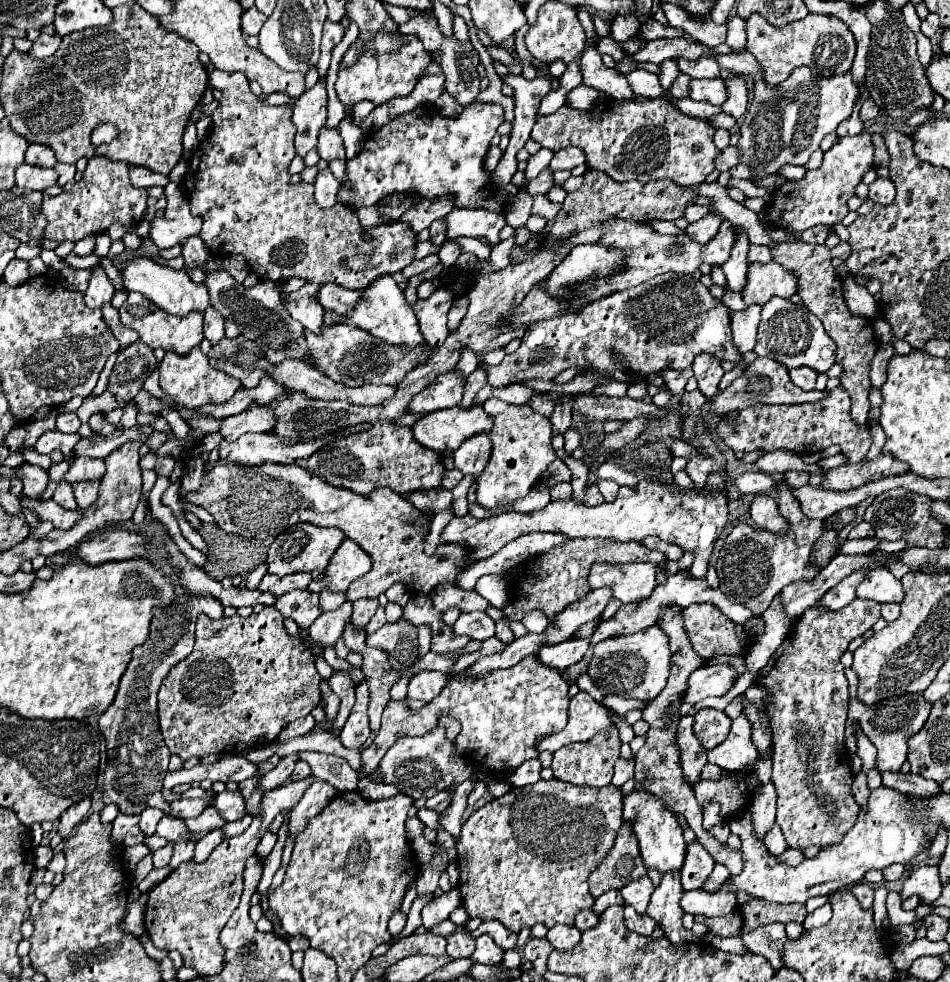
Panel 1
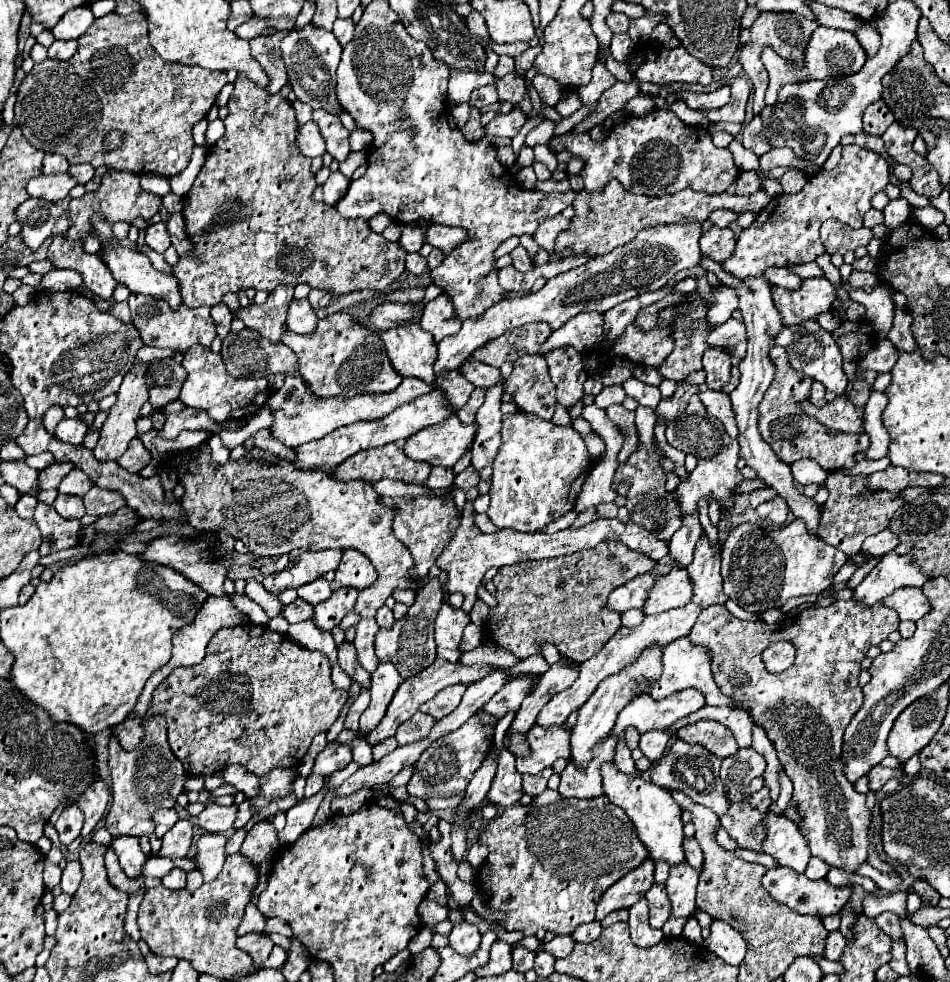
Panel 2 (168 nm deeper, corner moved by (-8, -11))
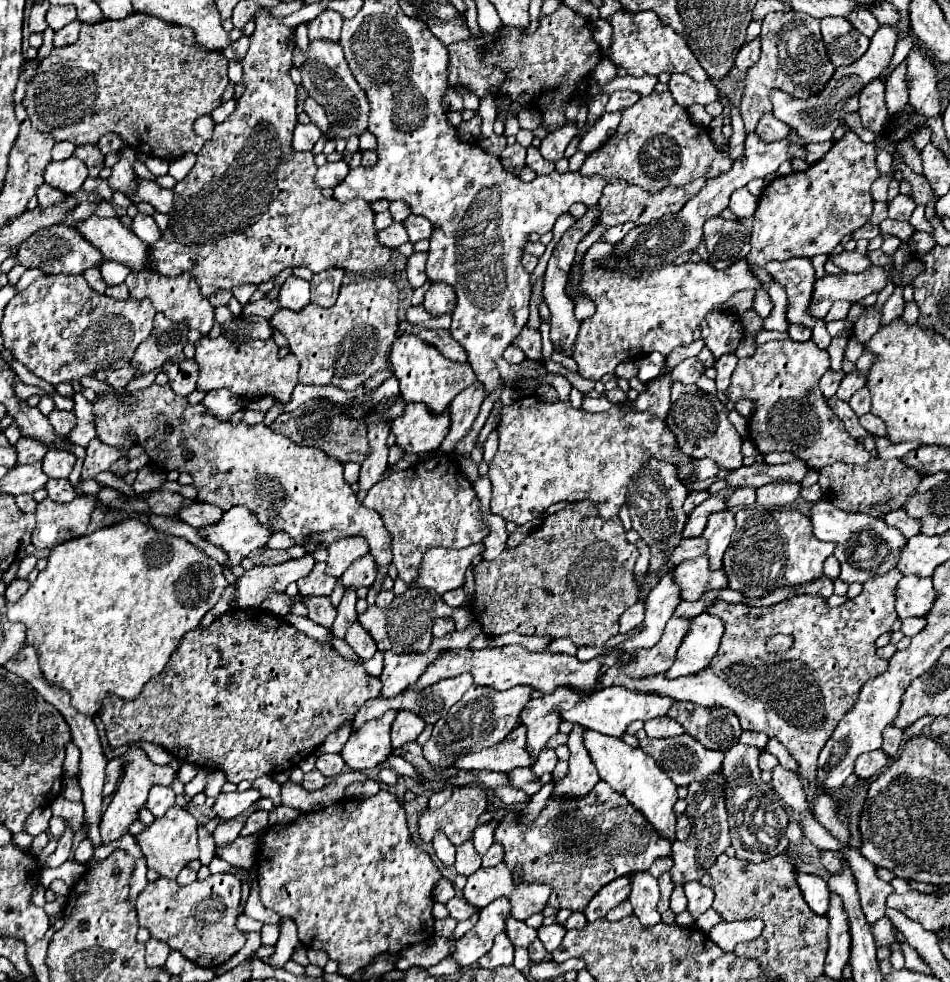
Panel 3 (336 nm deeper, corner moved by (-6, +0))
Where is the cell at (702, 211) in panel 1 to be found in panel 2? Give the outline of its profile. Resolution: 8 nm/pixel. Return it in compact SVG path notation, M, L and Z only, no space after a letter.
M716 209L712 215L710 215L710 221L716 225L716 227L728 227L732 221L738 219L738 213L734 211L728 211L728 209Z

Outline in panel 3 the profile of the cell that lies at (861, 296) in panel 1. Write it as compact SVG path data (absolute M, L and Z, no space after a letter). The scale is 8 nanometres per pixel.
M856 250L854 252L842 252L838 256L830 256L830 260L834 264L838 264L844 272L854 272L854 274L860 274L860 272L866 272L872 264L870 260L864 256L864 254L858 254Z

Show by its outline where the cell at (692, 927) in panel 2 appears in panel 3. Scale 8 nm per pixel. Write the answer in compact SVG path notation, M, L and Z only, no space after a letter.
M676 884L674 892L672 892L672 904L670 904L670 908L672 908L674 914L680 914L680 912L686 910L686 906L688 906L688 900L684 896L684 884Z

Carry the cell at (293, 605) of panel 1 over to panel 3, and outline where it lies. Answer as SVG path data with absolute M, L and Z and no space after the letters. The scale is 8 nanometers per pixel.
M372 554L362 556L362 558L354 560L354 562L348 566L348 570L340 576L340 584L344 586L344 590L346 590L346 588L358 590L358 588L362 588L362 586L370 588L370 584L372 584L374 578L376 578L374 570L376 570L376 564L374 564Z

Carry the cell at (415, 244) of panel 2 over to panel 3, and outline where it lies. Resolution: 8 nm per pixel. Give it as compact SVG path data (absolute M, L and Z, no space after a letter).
M392 222L386 230L380 230L378 242L386 244L388 248L398 248L400 244L408 242L408 232L406 232L404 222Z

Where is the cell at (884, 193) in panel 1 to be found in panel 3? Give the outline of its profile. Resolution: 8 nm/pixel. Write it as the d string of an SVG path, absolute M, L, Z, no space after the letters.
M898 194L894 200L888 202L888 216L894 220L900 220L900 222L908 222L914 208L916 208L916 204L912 202L910 196Z

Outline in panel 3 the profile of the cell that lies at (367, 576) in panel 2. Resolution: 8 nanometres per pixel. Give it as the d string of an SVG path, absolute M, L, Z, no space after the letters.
M352 536L352 538L342 538L338 542L332 542L328 546L328 568L326 574L340 578L342 572L358 558L366 556L370 552L370 546L362 536Z

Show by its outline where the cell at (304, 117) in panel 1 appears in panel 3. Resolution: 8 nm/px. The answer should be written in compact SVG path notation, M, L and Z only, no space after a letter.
M298 124L294 130L294 150L312 150L316 140L322 136L322 132L314 124Z

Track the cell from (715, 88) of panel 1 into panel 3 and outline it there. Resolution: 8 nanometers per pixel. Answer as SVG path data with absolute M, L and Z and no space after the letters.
M672 74L668 86L670 86L670 92L672 92L674 100L682 108L688 108L692 104L706 106L710 102L716 102L718 94L720 94L718 86L714 86L712 80L696 82L696 80L692 80L690 76L684 76L684 74Z

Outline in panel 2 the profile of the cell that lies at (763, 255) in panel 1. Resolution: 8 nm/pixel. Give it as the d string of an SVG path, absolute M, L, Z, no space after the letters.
M770 267L764 273L764 277L770 285L778 285L778 287L784 287L784 289L790 289L790 291L796 291L796 289L802 287L802 279L798 275L794 275L792 271L788 271L788 269Z

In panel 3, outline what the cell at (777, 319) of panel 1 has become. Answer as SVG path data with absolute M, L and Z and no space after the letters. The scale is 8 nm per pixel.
M846 374L842 378L842 384L838 386L838 392L836 392L836 398L840 400L850 400L850 396L858 390L858 376L856 374Z

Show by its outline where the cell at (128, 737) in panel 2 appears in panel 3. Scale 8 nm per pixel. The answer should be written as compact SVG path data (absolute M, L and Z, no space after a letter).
M252 608L226 612L206 630L196 628L188 632L170 656L162 676L150 680L134 702L122 702L117 696L106 698L98 716L114 748L136 740L154 742L178 760L200 768L222 770L230 782L238 784L296 768L330 732L346 720L352 720L366 700L376 698L380 688L380 680L368 676L362 664L346 662L334 648L326 648L308 638L288 620L268 610Z

